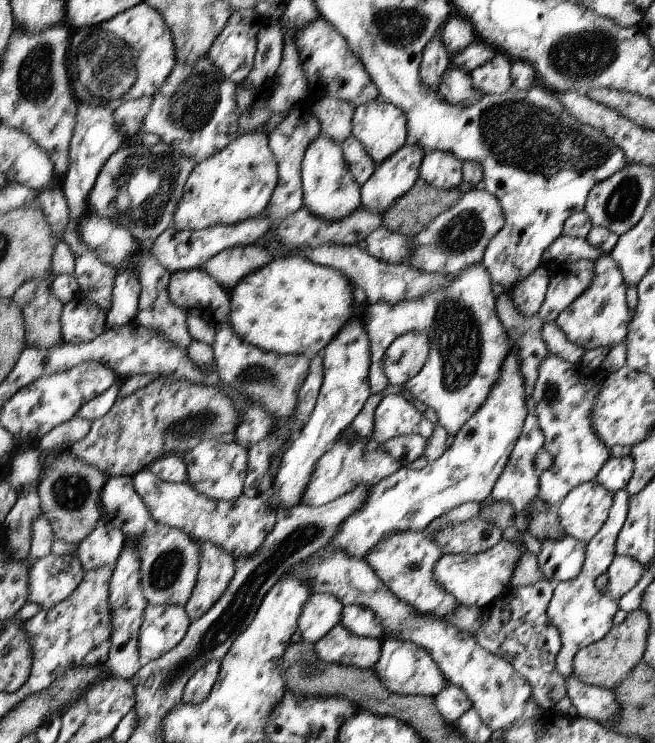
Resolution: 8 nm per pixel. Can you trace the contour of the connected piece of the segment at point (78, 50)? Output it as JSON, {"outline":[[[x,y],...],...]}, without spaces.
{"outline":[[[146,2],[139,3],[129,11],[114,16],[113,19],[98,27],[78,28],[71,33],[68,68],[76,100],[84,104],[108,107],[113,112],[128,100],[153,97],[164,86],[178,62],[173,34],[170,33],[169,26],[165,24],[165,18]]]}

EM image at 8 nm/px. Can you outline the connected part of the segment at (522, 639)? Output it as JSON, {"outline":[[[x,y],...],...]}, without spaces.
{"outline":[[[545,579],[529,586],[508,586],[497,599],[481,608],[481,625],[475,633],[475,640],[481,648],[507,658],[515,672],[530,684],[533,700],[541,712],[554,709],[567,692],[564,678],[556,671],[555,659],[561,650],[561,639],[547,618],[555,586],[555,581]]]}

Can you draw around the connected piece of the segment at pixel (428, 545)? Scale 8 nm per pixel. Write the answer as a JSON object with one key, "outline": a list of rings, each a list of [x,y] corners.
{"outline":[[[405,531],[395,533],[387,540],[382,540],[372,551],[364,558],[365,562],[376,572],[379,580],[399,599],[406,602],[422,615],[432,615],[436,619],[450,617],[458,608],[459,603],[453,595],[446,590],[434,579],[433,567],[443,556],[441,546],[437,546],[428,535],[424,532]]]}

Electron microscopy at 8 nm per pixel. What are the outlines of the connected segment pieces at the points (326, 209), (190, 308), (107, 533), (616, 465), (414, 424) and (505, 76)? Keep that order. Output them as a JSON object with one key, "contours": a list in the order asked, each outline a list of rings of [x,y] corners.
{"contours":[[[[322,132],[306,148],[301,163],[301,173],[303,204],[315,216],[338,221],[349,216],[361,206],[361,186],[351,176],[343,156],[343,149],[340,144]]],[[[203,269],[176,271],[171,273],[168,288],[170,300],[187,315],[193,315],[216,327],[229,320],[231,310],[230,294],[211,278]]],[[[99,522],[95,530],[79,543],[75,554],[86,571],[101,567],[113,570],[124,544],[125,536],[120,530],[116,530],[110,524]]],[[[611,455],[602,466],[595,479],[598,484],[614,494],[618,490],[625,489],[634,472],[634,460],[630,455],[614,457]]],[[[388,394],[375,409],[373,434],[375,445],[384,445],[388,440],[401,435],[416,434],[432,439],[435,424],[427,420],[401,394]]],[[[496,52],[495,58],[469,74],[471,84],[484,95],[500,95],[512,87],[510,59]]]]}

